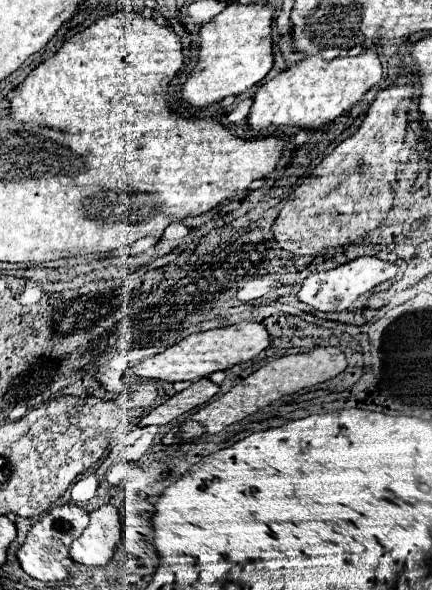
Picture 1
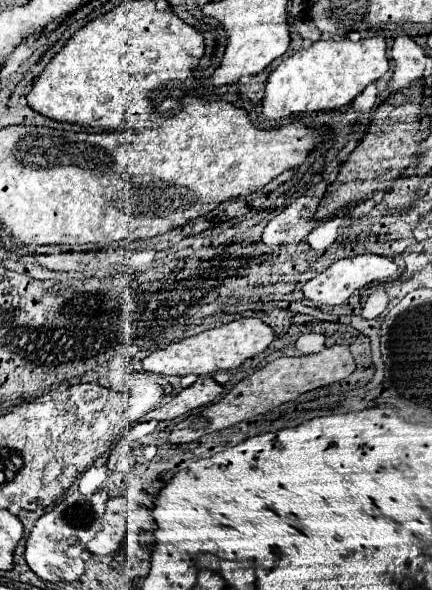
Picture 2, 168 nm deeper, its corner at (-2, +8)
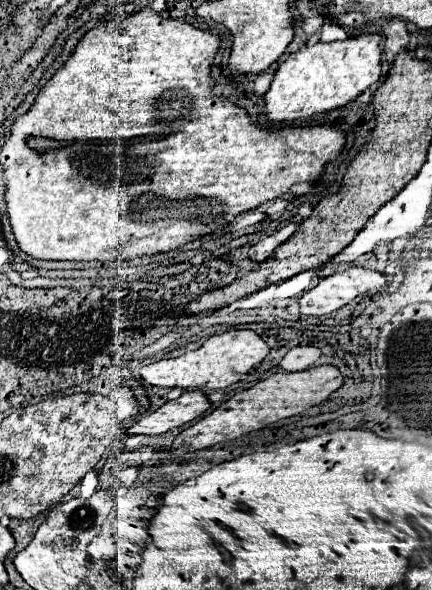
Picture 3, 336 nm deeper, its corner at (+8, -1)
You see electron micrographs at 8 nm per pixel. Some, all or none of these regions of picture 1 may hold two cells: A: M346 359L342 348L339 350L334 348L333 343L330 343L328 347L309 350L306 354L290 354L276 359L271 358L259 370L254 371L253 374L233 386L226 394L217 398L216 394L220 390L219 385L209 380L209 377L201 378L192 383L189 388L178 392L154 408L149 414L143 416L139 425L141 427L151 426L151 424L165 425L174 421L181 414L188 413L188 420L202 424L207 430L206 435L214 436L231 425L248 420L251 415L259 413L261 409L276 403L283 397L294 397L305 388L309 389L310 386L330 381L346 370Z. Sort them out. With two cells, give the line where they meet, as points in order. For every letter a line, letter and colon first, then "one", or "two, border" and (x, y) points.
A: two, border (215, 398), (201, 405), (188, 413)

